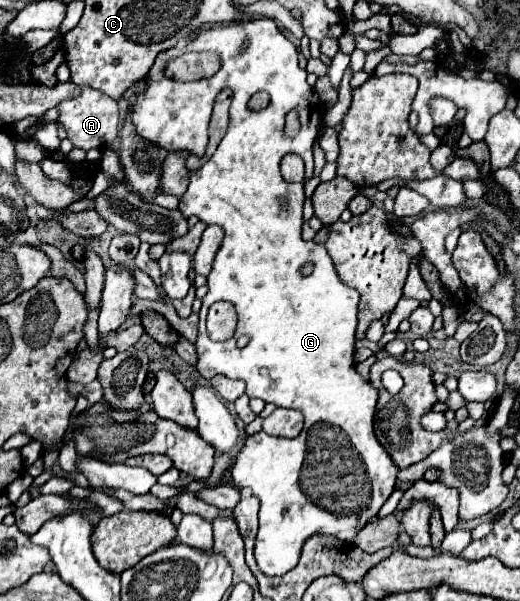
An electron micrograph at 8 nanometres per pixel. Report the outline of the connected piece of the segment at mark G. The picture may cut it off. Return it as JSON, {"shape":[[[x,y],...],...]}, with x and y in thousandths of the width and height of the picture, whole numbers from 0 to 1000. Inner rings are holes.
{"shape":[[[490,32],[490,35],[463,35],[463,38],[444,38],[444,42],[433,42],[433,45],[413,45],[413,48],[394,48],[379,58],[379,65],[371,65],[363,75],[356,75],[352,82],[325,82],[325,85],[313,85],[302,92],[298,98],[298,108],[290,111],[287,125],[283,125],[283,135],[287,135],[287,145],[279,155],[263,158],[263,168],[260,168],[260,178],[256,178],[256,208],[263,215],[263,221],[279,231],[287,231],[290,238],[321,248],[321,251],[340,251],[340,248],[352,248],[352,251],[363,251],[379,261],[390,261],[394,251],[398,251],[398,235],[402,235],[402,225],[398,225],[398,211],[402,211],[402,198],[406,198],[406,185],[410,185],[410,168],[413,168],[413,158],[421,151],[429,151],[433,145],[440,145],[448,151],[448,165],[444,165],[444,178],[440,178],[440,215],[433,221],[433,228],[425,231],[425,238],[417,241],[413,255],[402,261],[402,268],[394,268],[394,275],[383,281],[383,285],[371,285],[367,288],[367,304],[363,304],[363,314],[356,318],[356,324],[348,328],[348,338],[344,338],[344,348],[352,351],[356,361],[367,361],[367,358],[379,358],[387,368],[394,371],[421,371],[429,381],[433,381],[433,398],[429,398],[429,408],[425,408],[425,418],[417,418],[417,428],[410,434],[410,451],[402,454],[398,461],[398,474],[402,474],[402,488],[394,491],[390,498],[390,511],[383,517],[383,557],[379,557],[379,567],[375,567],[375,577],[379,577],[379,587],[383,587],[383,604],[379,604],[379,617],[394,627],[394,631],[406,631],[410,624],[437,624],[444,631],[463,631],[475,637],[475,657],[479,661],[498,661],[506,664],[510,671],[525,671],[533,677],[571,681],[583,687],[587,694],[587,710],[583,710],[583,720],[575,727],[563,727],[563,730],[544,730],[544,727],[521,727],[513,724],[508,717],[490,720],[483,724],[475,734],[471,734],[471,744],[467,750],[460,754],[452,774],[448,774],[448,800],[452,800],[452,810],[460,814],[483,814],[483,820],[502,834],[502,847],[498,847],[498,890],[494,890],[494,903],[490,903],[490,930],[494,930],[494,940],[498,947],[510,953],[510,957],[548,957],[552,950],[560,950],[571,933],[575,933],[575,923],[579,923],[579,913],[583,913],[583,903],[598,894],[598,890],[640,890],[648,897],[660,897],[667,903],[679,903],[683,890],[717,864],[725,860],[729,847],[737,844],[737,837],[748,830],[748,824],[756,820],[760,814],[760,804],[763,804],[763,787],[767,780],[760,780],[752,760],[744,757],[744,750],[737,747],[737,740],[725,737],[725,727],[721,727],[721,714],[717,714],[717,691],[721,691],[721,674],[725,674],[725,647],[702,634],[687,617],[683,617],[683,597],[679,597],[679,587],[683,587],[683,544],[687,544],[687,504],[690,504],[690,488],[675,478],[667,478],[656,464],[652,464],[652,454],[644,451],[640,438],[637,438],[637,428],[629,424],[625,411],[606,404],[606,401],[583,401],[579,394],[579,374],[583,374],[583,334],[587,334],[587,321],[583,321],[583,304],[552,304],[544,301],[540,288],[537,288],[537,268],[548,255],[571,255],[583,261],[587,268],[587,301],[602,295],[602,235],[610,231],[610,221],[613,221],[613,208],[621,201],[621,175],[610,168],[606,161],[606,151],[590,141],[590,118],[575,111],[571,105],[575,92],[571,92],[571,82],[567,75],[548,65],[548,58],[533,48],[533,42],[521,35],[521,32]],[[390,85],[402,85],[402,88],[417,88],[425,95],[425,115],[402,128],[402,131],[383,131],[383,135],[371,135],[371,138],[348,138],[348,135],[329,135],[313,125],[321,105],[337,95],[348,95],[352,88],[390,88]],[[494,151],[510,151],[521,158],[521,168],[513,175],[513,181],[506,185],[483,185],[475,178],[475,168],[483,165],[487,155]],[[567,181],[575,188],[575,201],[579,201],[579,218],[563,228],[563,231],[552,231],[544,228],[544,205],[548,205],[548,191]],[[590,434],[598,434],[606,441],[602,454],[594,461],[583,461],[579,458],[579,441],[587,441]],[[413,501],[444,501],[456,514],[456,524],[460,524],[460,537],[456,537],[456,551],[452,557],[440,564],[440,567],[429,567],[429,571],[413,571],[402,564],[398,551],[394,551],[394,527],[398,527],[398,514],[413,504]],[[463,557],[479,557],[479,571],[467,577],[467,581],[456,581],[456,564]]]}

